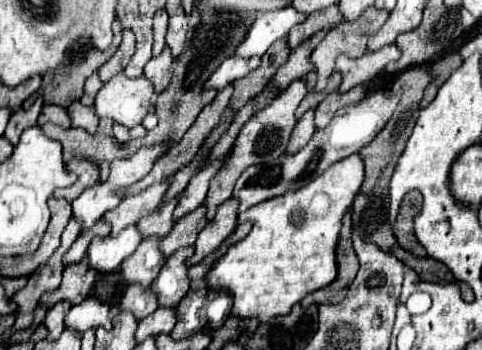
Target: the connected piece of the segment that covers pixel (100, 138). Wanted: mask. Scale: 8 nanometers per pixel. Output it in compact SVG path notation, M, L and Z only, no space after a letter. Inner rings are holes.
M101 120L95 134L89 134L81 128L61 128L57 124L45 124L43 132L49 138L55 138L63 144L63 160L69 162L75 156L85 156L99 164L101 176L99 180L107 180L109 176L109 164L115 158L129 156L127 146L117 142L113 136L109 120Z

